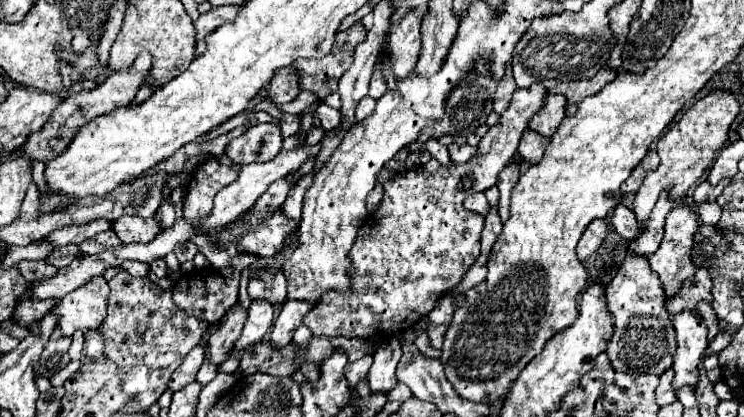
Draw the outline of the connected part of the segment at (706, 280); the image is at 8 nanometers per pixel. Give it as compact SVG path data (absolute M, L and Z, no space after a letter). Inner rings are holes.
M706 267L696 269L696 273L686 279L686 283L682 285L682 289L678 291L678 295L668 295L666 297L666 311L670 317L678 315L678 311L694 311L698 313L698 303L712 303L712 279L710 279L710 271Z

